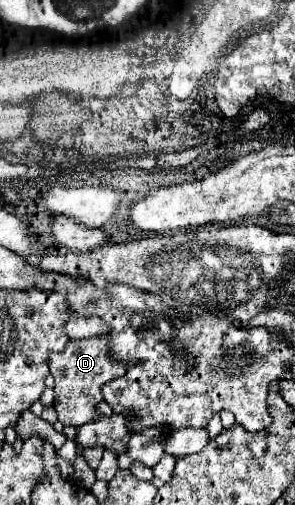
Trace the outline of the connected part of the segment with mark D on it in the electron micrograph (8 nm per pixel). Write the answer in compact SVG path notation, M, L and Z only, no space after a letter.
M105 335L89 337L89 339L69 339L63 351L49 353L49 369L51 369L51 375L55 377L53 407L57 411L57 417L63 425L73 425L73 427L95 421L97 419L95 405L103 399L101 387L125 375L125 365L109 357Z

